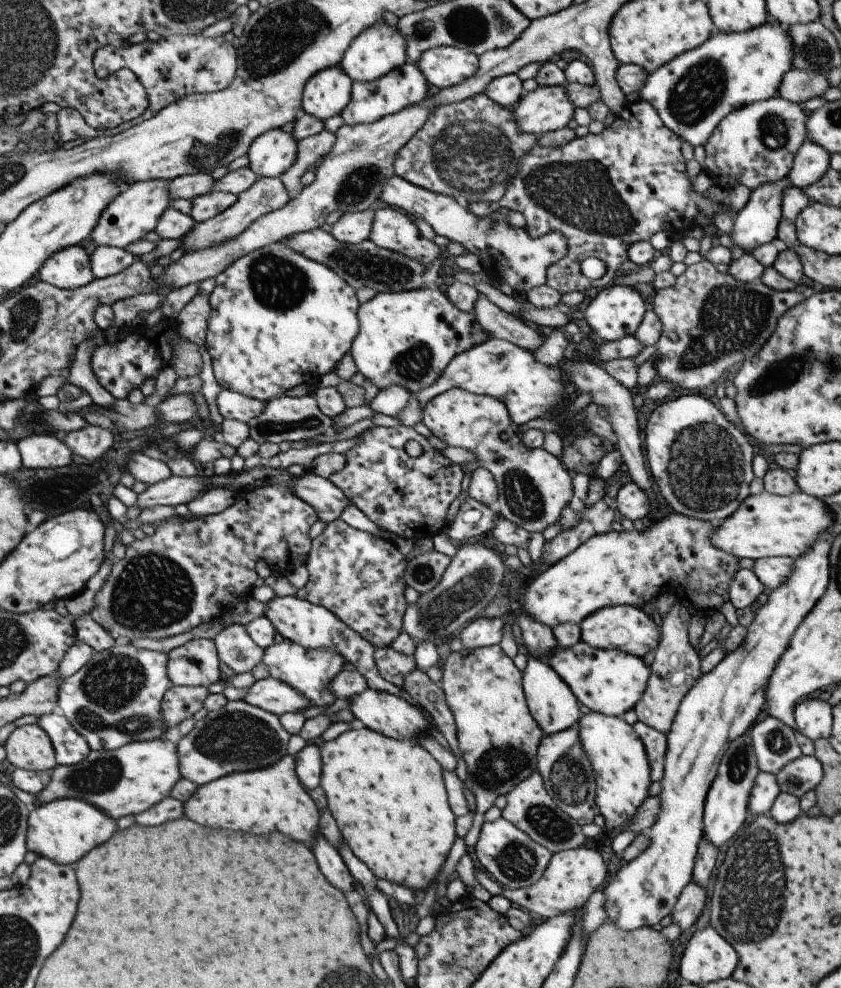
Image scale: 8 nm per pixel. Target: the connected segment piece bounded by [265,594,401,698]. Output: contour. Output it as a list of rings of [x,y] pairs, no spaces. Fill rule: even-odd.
[[[296,594],[292,596],[277,596],[271,602],[267,603],[265,617],[271,620],[277,632],[289,641],[295,642],[309,650],[317,650],[319,648],[329,648],[333,652],[337,652],[345,662],[349,662],[355,667],[355,670],[365,678],[368,689],[373,691],[385,692],[393,696],[400,697],[400,688],[387,683],[381,676],[378,676],[373,664],[374,648],[367,640],[353,632],[347,624],[344,624],[339,618],[333,616],[328,609],[320,605],[310,604],[307,600],[298,597]]]

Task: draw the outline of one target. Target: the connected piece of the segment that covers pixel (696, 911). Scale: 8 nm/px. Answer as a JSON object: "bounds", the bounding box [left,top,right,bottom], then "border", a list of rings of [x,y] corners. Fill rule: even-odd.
{"bounds":[671,881,705,931],"border":[[[690,881],[677,896],[671,912],[671,924],[677,924],[682,931],[693,925],[702,912],[705,898],[705,889]]]}

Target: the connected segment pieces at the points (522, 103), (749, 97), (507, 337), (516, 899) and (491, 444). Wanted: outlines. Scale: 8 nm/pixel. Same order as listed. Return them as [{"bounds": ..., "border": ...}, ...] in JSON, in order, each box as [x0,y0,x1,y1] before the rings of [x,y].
[{"bounds":[512,86,574,137],"border":[[[541,86],[523,92],[512,107],[513,120],[525,134],[541,137],[546,132],[567,127],[574,108],[561,86]]]},{"bounds":[638,22,793,147],"border":[[[763,22],[757,28],[745,30],[745,32],[717,32],[709,36],[703,44],[675,56],[673,60],[663,64],[645,78],[645,84],[638,91],[640,100],[647,102],[661,120],[661,123],[675,133],[681,141],[687,142],[691,147],[704,146],[711,132],[719,122],[741,106],[763,102],[776,97],[781,78],[791,69],[793,58],[793,46],[785,32],[785,27],[777,24]]]},{"bounds":[472,294,543,353],"border":[[[478,294],[472,312],[477,324],[490,337],[502,339],[531,353],[543,344],[543,337],[518,317],[499,310],[483,294]]]},{"bounds":[501,848,607,919],"border":[[[569,848],[552,854],[545,866],[541,878],[534,884],[521,889],[507,889],[501,887],[501,895],[513,904],[517,904],[525,912],[539,914],[541,919],[567,914],[573,908],[583,907],[587,898],[601,888],[607,874],[606,866],[601,856],[591,848]]]},{"bounds":[421,388,572,533],"border":[[[451,388],[434,398],[423,406],[421,421],[425,427],[448,447],[465,449],[474,455],[473,464],[481,464],[485,468],[496,488],[499,488],[499,515],[505,520],[513,522],[515,526],[523,528],[527,533],[539,532],[549,524],[557,522],[563,508],[568,507],[572,495],[572,479],[559,460],[540,448],[525,448],[521,442],[521,431],[517,424],[511,422],[509,414],[501,401],[487,395],[475,395],[461,388]]]}]

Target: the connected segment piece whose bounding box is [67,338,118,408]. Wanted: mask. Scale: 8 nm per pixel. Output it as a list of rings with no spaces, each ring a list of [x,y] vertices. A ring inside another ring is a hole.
[[[93,338],[85,340],[79,346],[75,362],[73,362],[73,366],[70,368],[70,375],[67,382],[85,390],[92,398],[92,401],[99,404],[99,406],[111,408],[113,404],[117,404],[118,399],[99,383],[93,371],[92,361],[95,352],[96,348]]]

